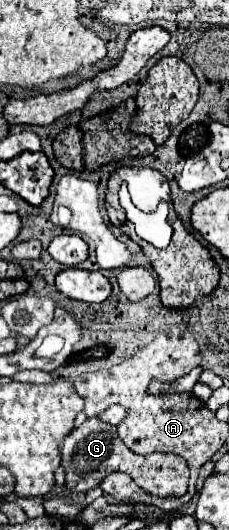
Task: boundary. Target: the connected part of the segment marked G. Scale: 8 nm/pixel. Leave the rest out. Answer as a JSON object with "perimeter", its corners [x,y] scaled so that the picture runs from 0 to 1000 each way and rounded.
{"perimeter":[[[384,789],[358,804],[323,808],[262,838],[271,883],[288,891],[288,921],[314,928],[384,928],[489,891],[550,891],[620,925],[672,936],[795,936],[821,925],[821,875],[777,857],[585,857],[507,815],[507,804],[437,789]]]}

